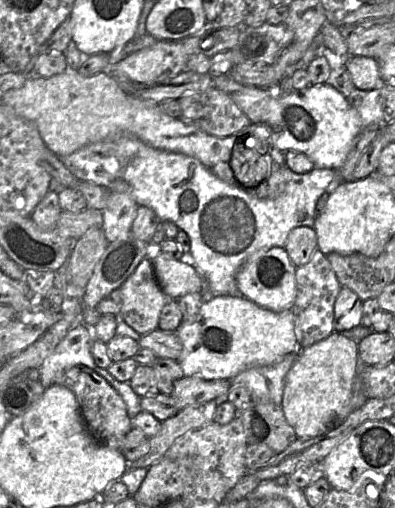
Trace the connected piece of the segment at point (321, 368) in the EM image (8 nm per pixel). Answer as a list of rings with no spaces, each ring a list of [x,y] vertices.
[[[340,332],[300,349],[285,377],[281,407],[297,438],[325,434],[352,412],[352,395],[359,371],[358,342]]]

